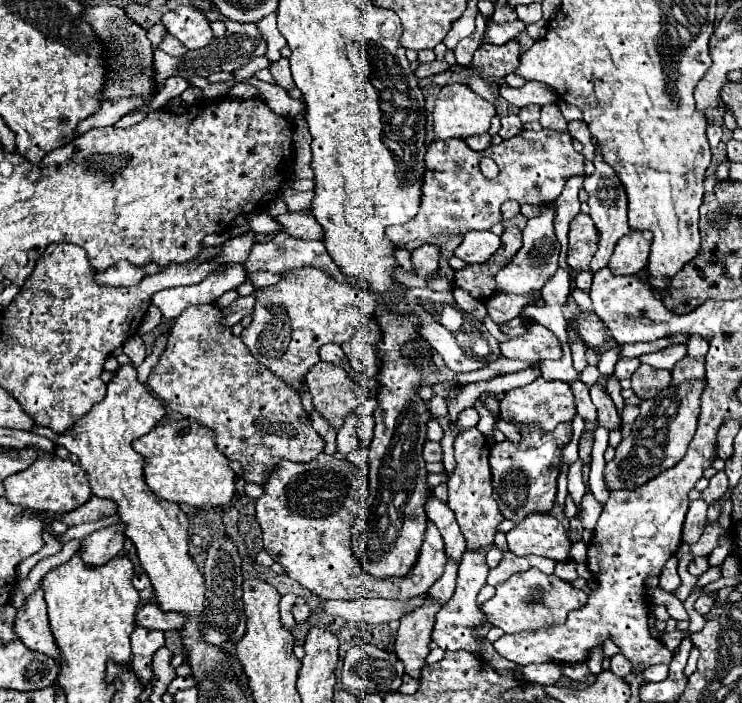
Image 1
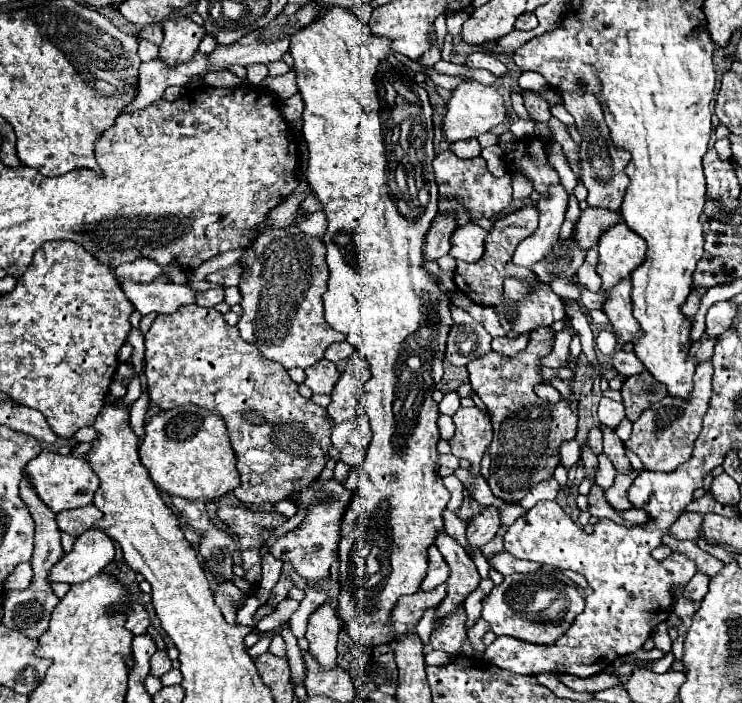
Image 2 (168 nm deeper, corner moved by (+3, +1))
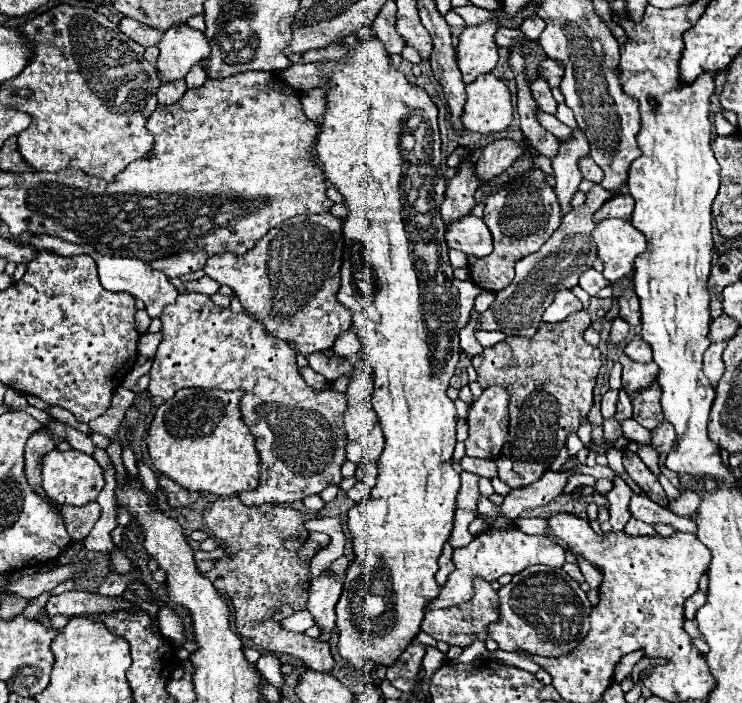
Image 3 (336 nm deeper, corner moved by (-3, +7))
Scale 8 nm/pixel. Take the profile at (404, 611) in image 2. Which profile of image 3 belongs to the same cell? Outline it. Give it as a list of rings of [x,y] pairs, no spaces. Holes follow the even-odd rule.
[[[511,527],[507,531],[485,531],[477,535],[469,545],[453,549],[453,563],[455,571],[451,573],[451,577],[447,577],[447,583],[441,587],[439,595],[427,603],[427,611],[445,609],[469,601],[473,593],[473,577],[483,577],[485,581],[493,581],[505,573],[515,575],[535,563],[561,567],[565,563],[565,551],[559,545],[551,545],[551,541],[547,541],[545,537],[531,537],[519,531],[517,527]]]

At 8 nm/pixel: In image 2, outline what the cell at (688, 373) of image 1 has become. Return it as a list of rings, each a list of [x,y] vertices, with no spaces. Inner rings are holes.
[[[701,335],[701,339],[691,345],[691,355],[697,357],[699,361],[707,361],[713,357],[713,347],[715,347],[715,337]]]

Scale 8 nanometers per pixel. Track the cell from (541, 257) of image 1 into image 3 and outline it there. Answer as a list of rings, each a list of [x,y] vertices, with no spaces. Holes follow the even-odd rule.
[[[579,129],[573,131],[573,139],[559,147],[559,153],[551,157],[551,167],[555,171],[555,195],[561,205],[561,213],[567,215],[571,207],[571,197],[577,193],[581,183],[581,173],[577,167],[577,159],[589,153],[587,139]]]

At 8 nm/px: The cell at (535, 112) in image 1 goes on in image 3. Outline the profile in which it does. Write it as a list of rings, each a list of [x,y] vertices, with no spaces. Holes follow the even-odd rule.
[[[537,77],[531,83],[531,93],[533,93],[533,99],[535,99],[539,109],[543,109],[545,113],[555,113],[557,111],[557,101],[553,99],[551,89],[549,89],[549,85],[543,77]]]

